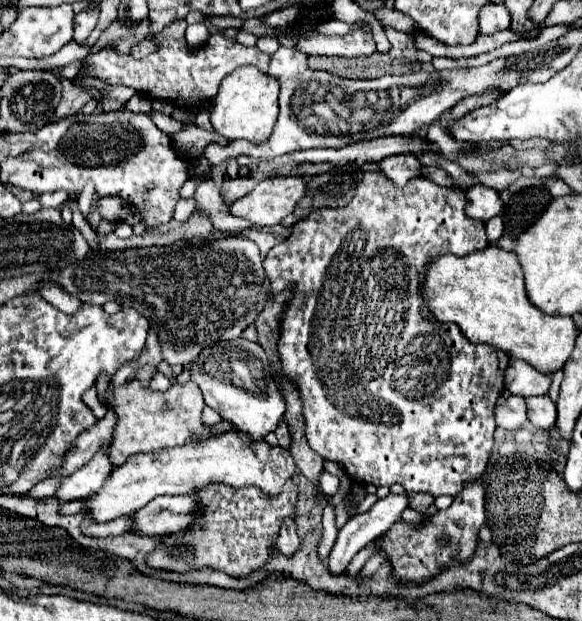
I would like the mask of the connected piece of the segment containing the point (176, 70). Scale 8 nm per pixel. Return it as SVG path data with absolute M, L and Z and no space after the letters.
M178 20L170 26L166 26L166 30L162 30L162 34L152 36L160 44L160 50L142 60L134 60L130 54L120 56L114 50L102 50L98 54L90 54L86 58L86 66L80 70L80 74L96 76L106 84L122 84L122 86L134 88L140 94L148 94L152 98L172 102L178 108L198 108L216 96L220 82L232 70L236 70L240 66L256 66L260 72L268 70L268 62L270 62L268 54L260 52L256 46L246 48L246 46L238 44L236 40L224 38L216 30L212 30L212 36L206 42L206 46L202 46L198 50L188 50L188 46L184 42L187 26L185 20Z

